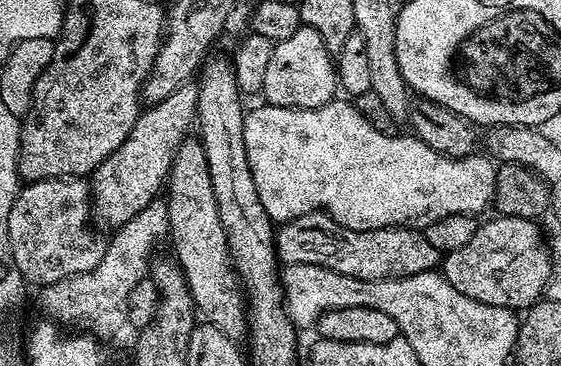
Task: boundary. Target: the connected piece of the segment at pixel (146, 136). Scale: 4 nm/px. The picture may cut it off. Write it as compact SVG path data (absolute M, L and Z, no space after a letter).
M191 81L180 85L159 103L151 103L139 114L132 133L92 172L92 215L109 229L123 227L140 209L159 198L170 177L170 165L176 149L191 134L198 117L199 84Z

